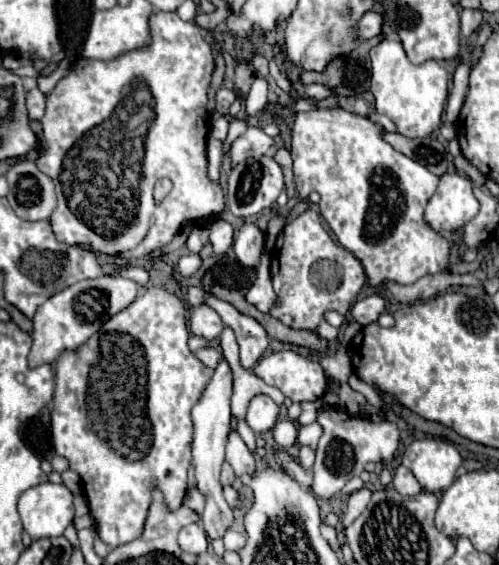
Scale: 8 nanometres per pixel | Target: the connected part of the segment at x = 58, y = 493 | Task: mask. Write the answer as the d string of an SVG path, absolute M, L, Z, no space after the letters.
M42 482L20 496L18 512L32 540L62 536L74 518L74 498L64 484Z

